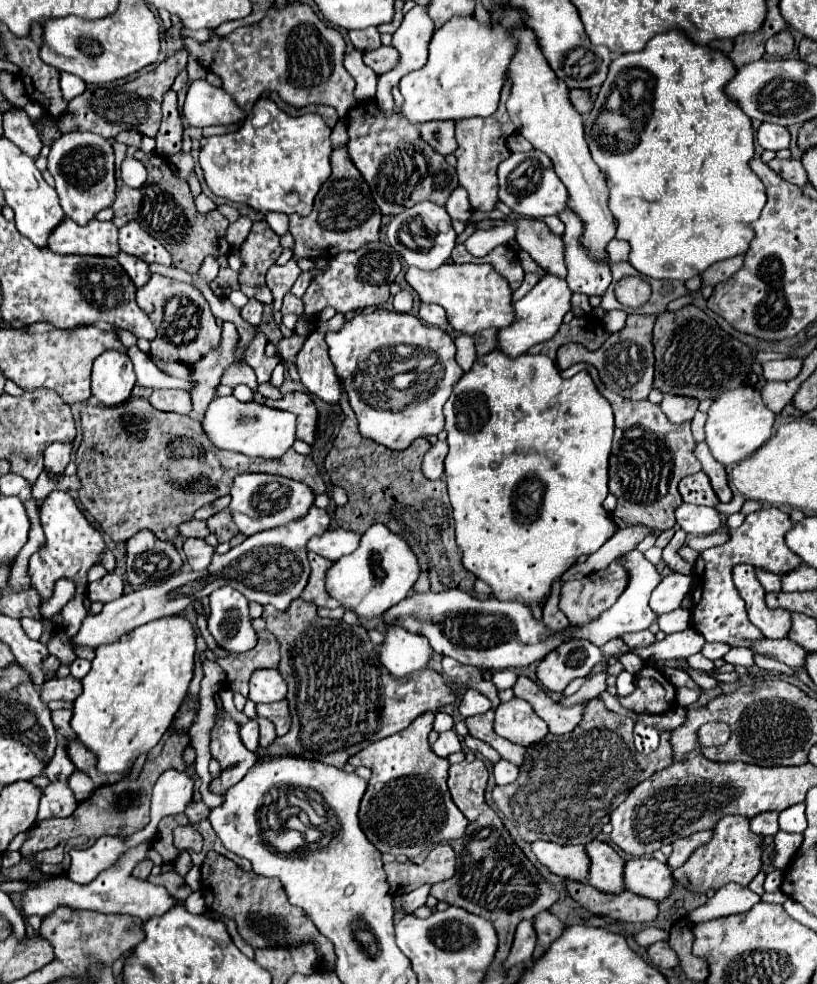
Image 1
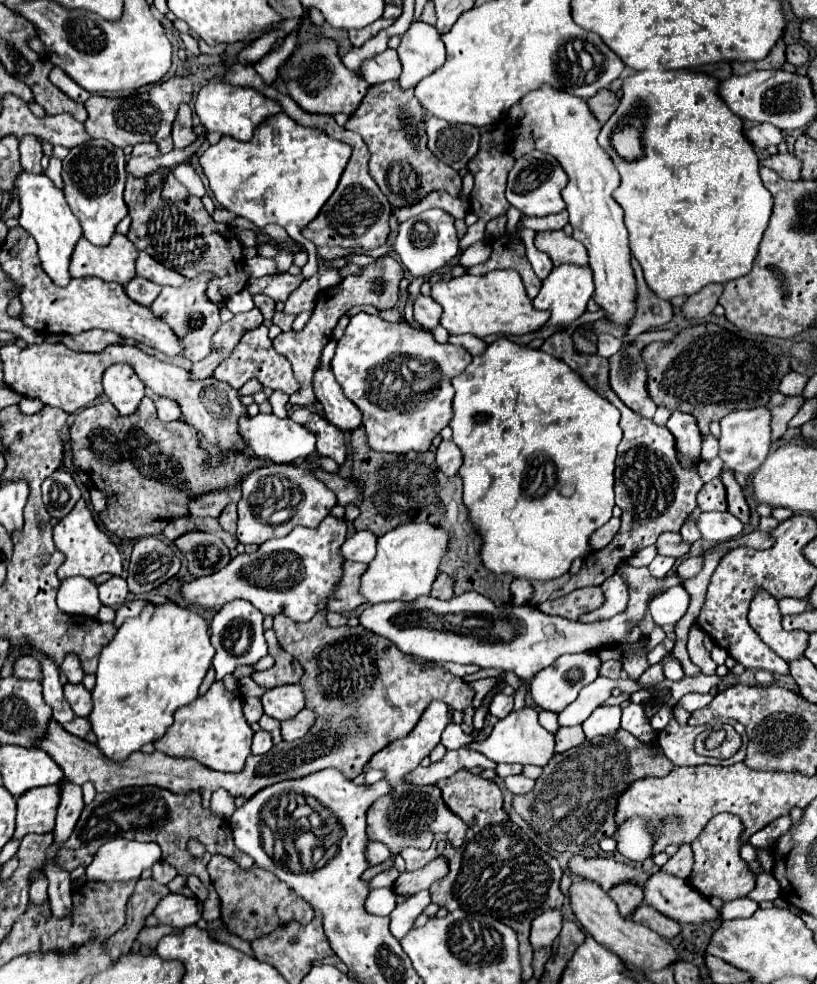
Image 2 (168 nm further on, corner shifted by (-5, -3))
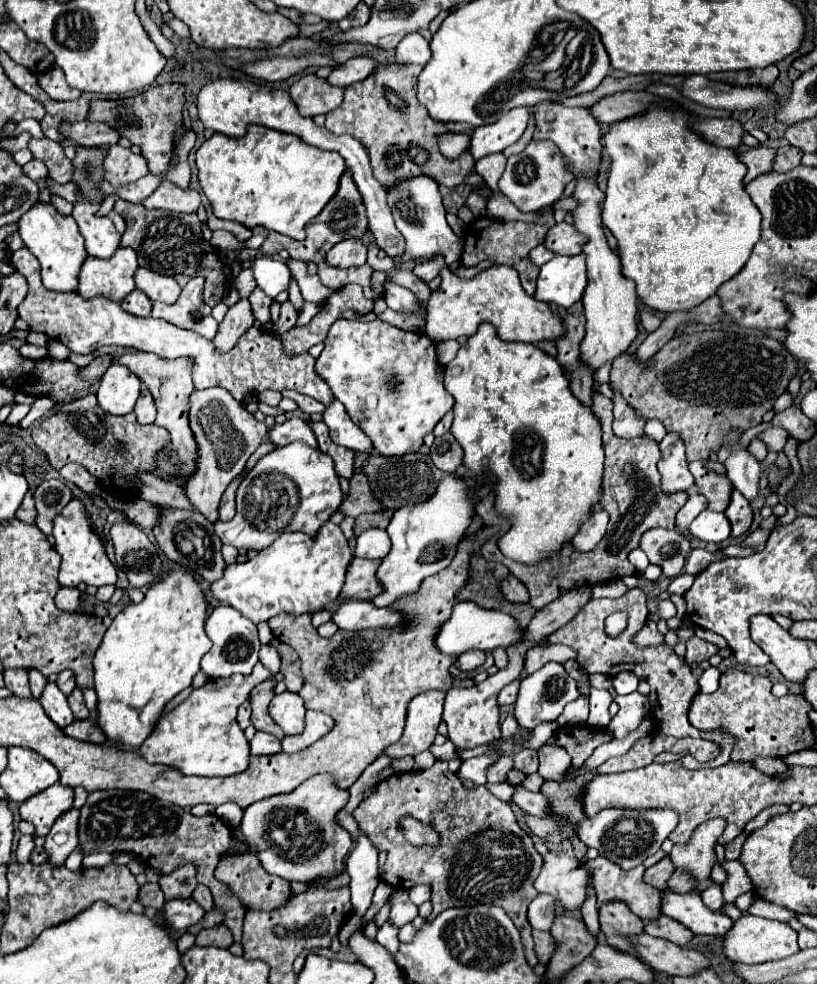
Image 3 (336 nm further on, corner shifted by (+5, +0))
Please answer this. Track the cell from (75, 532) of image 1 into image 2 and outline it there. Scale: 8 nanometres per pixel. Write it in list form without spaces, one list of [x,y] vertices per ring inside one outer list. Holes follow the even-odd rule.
[[[79,500],[73,506],[73,510],[53,526],[53,540],[57,550],[65,554],[65,562],[57,570],[59,580],[65,580],[69,576],[85,576],[93,580],[103,572],[109,572],[113,576],[121,574],[121,554],[117,546],[109,540],[109,536],[95,524],[93,514],[87,508],[85,500]]]

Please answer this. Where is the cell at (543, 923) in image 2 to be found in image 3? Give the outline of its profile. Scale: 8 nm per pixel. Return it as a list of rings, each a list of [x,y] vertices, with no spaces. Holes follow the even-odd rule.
[[[541,895],[529,903],[529,923],[533,929],[549,931],[555,919],[555,897]]]

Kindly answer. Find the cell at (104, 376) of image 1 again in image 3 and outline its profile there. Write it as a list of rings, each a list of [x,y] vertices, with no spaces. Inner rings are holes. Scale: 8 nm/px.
[[[111,365],[101,377],[97,389],[99,405],[109,415],[127,415],[133,411],[139,397],[139,379],[123,365]]]

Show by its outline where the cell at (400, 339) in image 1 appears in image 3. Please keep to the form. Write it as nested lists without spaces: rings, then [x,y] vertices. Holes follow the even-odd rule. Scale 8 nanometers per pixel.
[[[379,319],[335,321],[315,369],[383,457],[419,451],[423,437],[453,407],[453,397],[437,377],[441,365],[435,355],[435,343],[421,333],[401,331]]]

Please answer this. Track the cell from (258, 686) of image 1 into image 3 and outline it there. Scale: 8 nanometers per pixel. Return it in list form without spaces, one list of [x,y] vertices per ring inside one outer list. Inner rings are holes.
[[[285,691],[275,695],[269,705],[269,715],[287,735],[299,735],[305,729],[305,705],[297,693]]]

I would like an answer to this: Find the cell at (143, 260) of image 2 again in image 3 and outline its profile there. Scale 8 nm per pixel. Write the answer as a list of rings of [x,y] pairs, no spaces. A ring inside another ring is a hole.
[[[139,269],[135,277],[137,289],[143,291],[151,301],[161,301],[165,305],[173,305],[181,293],[179,283],[173,277],[149,273],[147,269]]]

